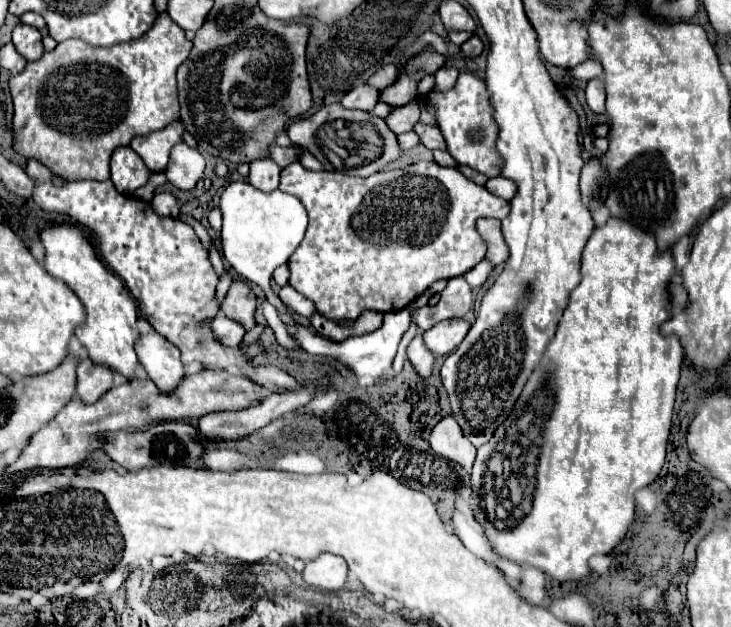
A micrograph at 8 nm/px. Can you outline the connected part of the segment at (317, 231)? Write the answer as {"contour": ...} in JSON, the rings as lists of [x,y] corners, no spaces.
{"contour":[[[294,162],[292,166],[286,166],[282,170],[278,188],[282,192],[286,192],[286,194],[296,196],[304,204],[304,208],[308,212],[306,236],[300,242],[300,246],[294,250],[290,260],[288,260],[288,266],[290,266],[290,282],[288,284],[294,290],[298,290],[302,296],[312,300],[316,310],[320,314],[324,314],[326,318],[334,320],[334,322],[342,322],[344,318],[346,320],[356,320],[360,316],[360,312],[364,312],[364,310],[378,310],[378,312],[402,310],[410,302],[414,302],[418,296],[422,296],[432,282],[442,280],[442,278],[450,280],[450,278],[462,276],[472,266],[476,266],[486,254],[486,244],[482,242],[482,238],[480,238],[480,234],[476,232],[476,226],[474,226],[476,220],[478,218],[506,218],[508,212],[510,212],[510,202],[508,200],[490,194],[484,186],[474,184],[462,172],[458,172],[456,168],[444,168],[444,166],[436,164],[436,162],[416,162],[416,164],[408,166],[408,168],[392,170],[392,172],[376,172],[372,176],[368,176],[368,178],[354,178],[354,176],[344,174],[344,172],[312,172],[312,170],[304,168],[300,162]]]}

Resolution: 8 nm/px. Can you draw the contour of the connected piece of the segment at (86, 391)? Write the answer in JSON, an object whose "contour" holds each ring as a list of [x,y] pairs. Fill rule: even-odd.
{"contour":[[[84,360],[76,370],[76,396],[84,404],[96,402],[114,382],[114,372]]]}

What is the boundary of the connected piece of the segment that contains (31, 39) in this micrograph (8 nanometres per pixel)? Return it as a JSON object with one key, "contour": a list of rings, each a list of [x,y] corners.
{"contour":[[[18,24],[12,30],[12,44],[18,50],[20,56],[24,56],[28,62],[38,60],[44,52],[42,48],[42,36],[36,28],[26,26],[26,24]]]}

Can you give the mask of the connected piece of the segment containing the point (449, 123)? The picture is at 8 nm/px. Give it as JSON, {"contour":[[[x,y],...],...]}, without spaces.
{"contour":[[[460,74],[456,80],[456,86],[450,92],[444,94],[430,94],[430,102],[436,108],[438,116],[438,128],[442,130],[448,152],[458,164],[466,164],[488,178],[498,176],[500,168],[500,156],[496,154],[494,142],[496,142],[496,122],[492,122],[492,108],[488,104],[488,92],[484,88],[484,80],[476,74]]]}

